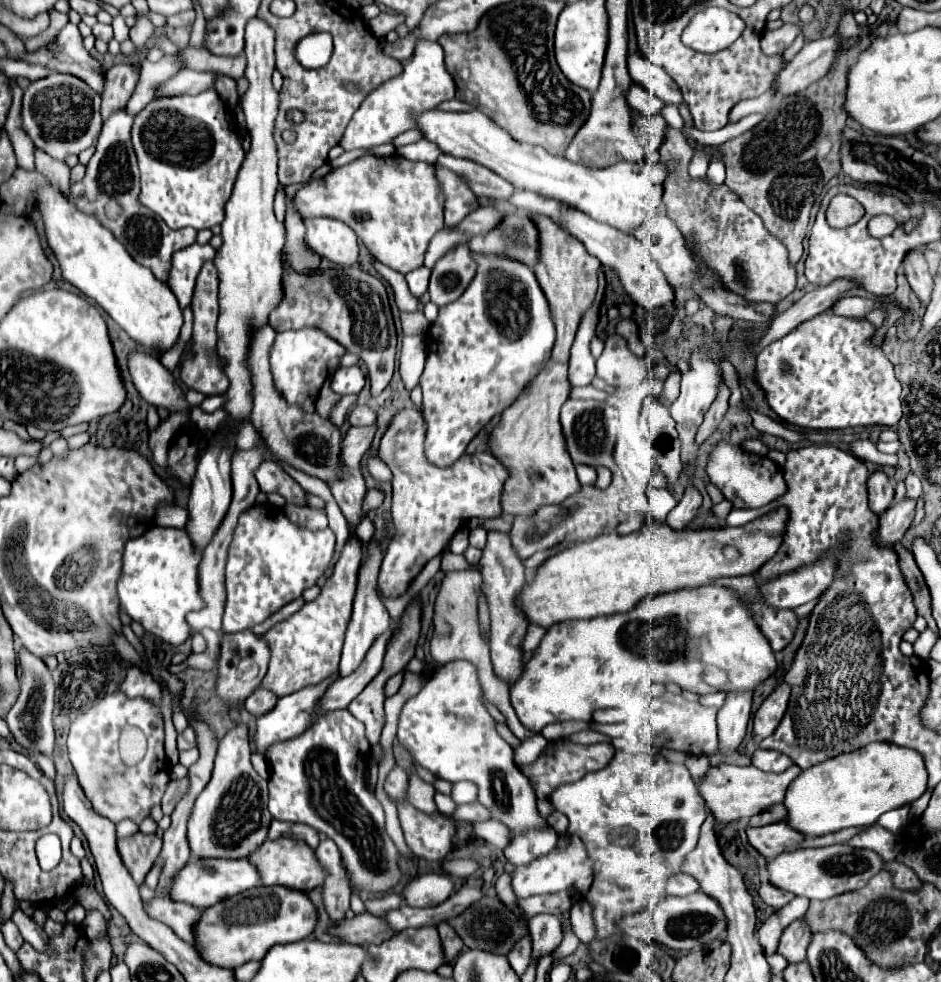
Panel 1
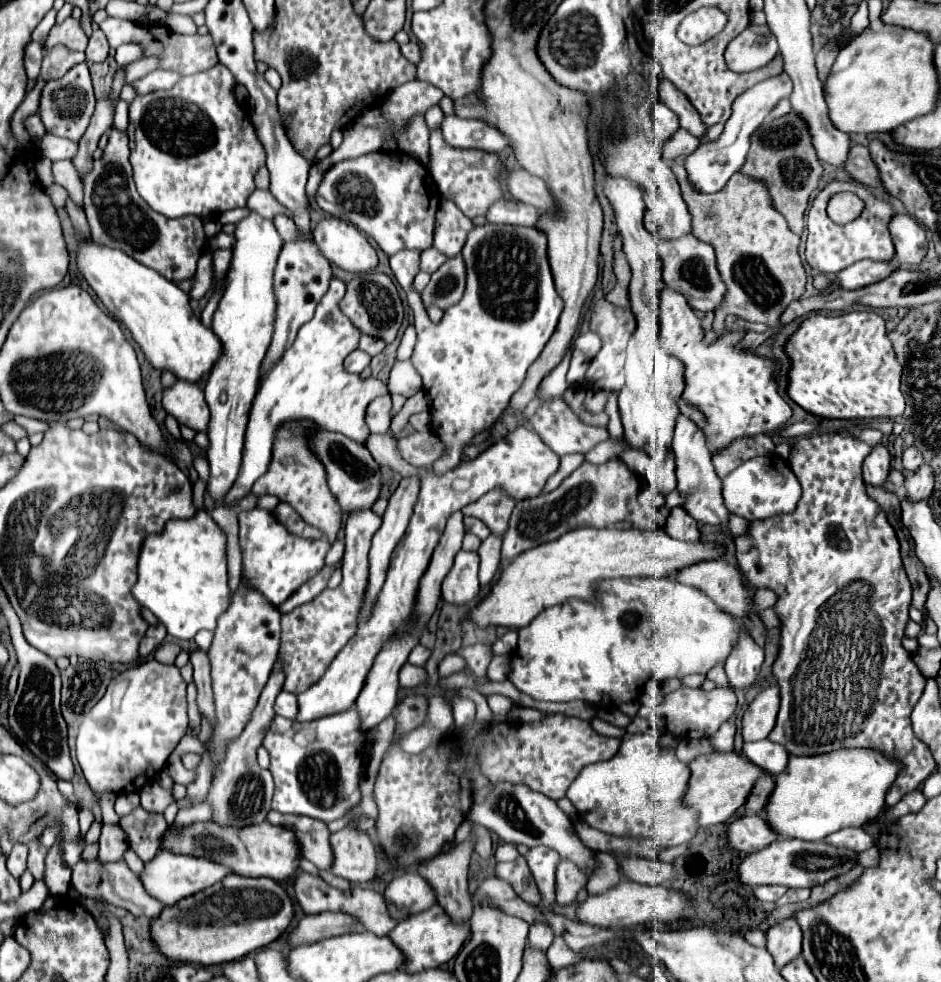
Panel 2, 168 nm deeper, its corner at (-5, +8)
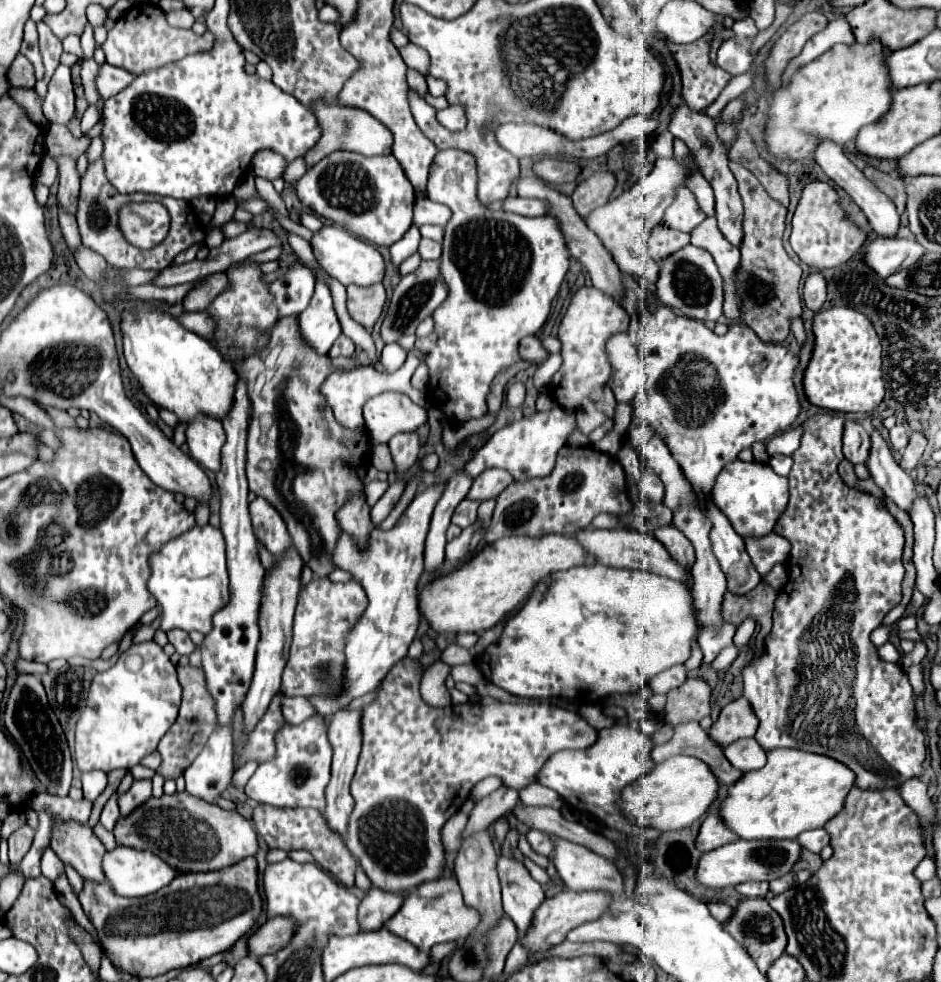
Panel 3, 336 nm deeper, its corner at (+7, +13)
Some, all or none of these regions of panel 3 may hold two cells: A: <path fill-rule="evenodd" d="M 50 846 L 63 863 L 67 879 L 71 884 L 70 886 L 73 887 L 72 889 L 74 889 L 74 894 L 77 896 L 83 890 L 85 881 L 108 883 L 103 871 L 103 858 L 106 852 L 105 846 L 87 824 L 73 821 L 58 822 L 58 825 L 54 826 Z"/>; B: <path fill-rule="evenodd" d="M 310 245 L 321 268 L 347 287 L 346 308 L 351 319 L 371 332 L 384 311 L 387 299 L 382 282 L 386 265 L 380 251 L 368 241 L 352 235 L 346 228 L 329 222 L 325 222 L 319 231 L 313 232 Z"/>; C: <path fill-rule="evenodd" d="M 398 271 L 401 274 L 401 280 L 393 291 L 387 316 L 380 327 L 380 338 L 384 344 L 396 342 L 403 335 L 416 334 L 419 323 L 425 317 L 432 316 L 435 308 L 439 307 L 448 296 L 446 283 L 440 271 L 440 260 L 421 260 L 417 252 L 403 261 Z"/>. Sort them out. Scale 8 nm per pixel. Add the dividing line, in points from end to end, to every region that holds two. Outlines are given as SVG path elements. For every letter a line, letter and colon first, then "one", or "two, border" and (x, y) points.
A: two, border (63, 863), (69, 864), (85, 880)
B: two, border (381, 282), (375, 282), (367, 286), (351, 283), (346, 286)
C: two, border (421, 260), (412, 272), (401, 277)

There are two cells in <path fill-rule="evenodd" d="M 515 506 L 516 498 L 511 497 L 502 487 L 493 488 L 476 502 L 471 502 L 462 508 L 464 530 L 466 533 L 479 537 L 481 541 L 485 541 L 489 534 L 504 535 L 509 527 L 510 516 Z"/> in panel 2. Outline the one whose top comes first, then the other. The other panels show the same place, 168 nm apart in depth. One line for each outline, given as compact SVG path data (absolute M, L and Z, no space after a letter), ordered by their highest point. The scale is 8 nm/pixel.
M497 487L462 508L462 514L483 521L492 534L504 535L515 506L516 498L511 497L502 487Z
M464 516L463 525L466 533L470 533L479 537L481 541L485 541L487 536L492 534L490 528L485 525L483 521L478 520L478 518L475 517Z

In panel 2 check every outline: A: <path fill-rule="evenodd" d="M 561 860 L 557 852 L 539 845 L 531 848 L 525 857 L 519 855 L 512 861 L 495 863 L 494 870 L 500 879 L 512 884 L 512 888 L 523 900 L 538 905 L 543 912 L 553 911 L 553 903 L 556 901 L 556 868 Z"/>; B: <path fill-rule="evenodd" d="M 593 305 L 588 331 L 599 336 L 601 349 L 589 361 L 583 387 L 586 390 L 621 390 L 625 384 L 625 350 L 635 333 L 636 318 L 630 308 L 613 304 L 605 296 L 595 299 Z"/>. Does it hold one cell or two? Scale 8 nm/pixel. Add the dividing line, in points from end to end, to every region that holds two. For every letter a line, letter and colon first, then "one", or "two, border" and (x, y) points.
A: two, border (525, 857), (541, 896), (538, 904)
B: one

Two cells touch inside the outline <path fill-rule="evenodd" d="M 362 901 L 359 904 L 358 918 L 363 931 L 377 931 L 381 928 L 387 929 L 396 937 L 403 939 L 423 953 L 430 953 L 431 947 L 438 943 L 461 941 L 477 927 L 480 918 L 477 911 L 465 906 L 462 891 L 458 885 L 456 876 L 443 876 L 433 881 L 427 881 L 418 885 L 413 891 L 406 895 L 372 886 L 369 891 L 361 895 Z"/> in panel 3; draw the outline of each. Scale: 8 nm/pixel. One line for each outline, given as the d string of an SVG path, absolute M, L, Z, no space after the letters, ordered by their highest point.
M442 875L439 879L422 883L422 885L418 885L413 891L408 892L404 896L401 909L393 917L390 917L388 921L385 921L383 928L387 929L387 932L396 935L396 937L412 943L412 946L416 947L419 951L429 954L431 947L438 943L447 943L450 941L458 943L458 941L465 939L477 927L479 921L480 918L477 911L465 906L456 876Z
M372 886L369 891L361 895L358 918L363 931L377 931L383 928L385 921L393 917L401 905L403 905L404 894Z

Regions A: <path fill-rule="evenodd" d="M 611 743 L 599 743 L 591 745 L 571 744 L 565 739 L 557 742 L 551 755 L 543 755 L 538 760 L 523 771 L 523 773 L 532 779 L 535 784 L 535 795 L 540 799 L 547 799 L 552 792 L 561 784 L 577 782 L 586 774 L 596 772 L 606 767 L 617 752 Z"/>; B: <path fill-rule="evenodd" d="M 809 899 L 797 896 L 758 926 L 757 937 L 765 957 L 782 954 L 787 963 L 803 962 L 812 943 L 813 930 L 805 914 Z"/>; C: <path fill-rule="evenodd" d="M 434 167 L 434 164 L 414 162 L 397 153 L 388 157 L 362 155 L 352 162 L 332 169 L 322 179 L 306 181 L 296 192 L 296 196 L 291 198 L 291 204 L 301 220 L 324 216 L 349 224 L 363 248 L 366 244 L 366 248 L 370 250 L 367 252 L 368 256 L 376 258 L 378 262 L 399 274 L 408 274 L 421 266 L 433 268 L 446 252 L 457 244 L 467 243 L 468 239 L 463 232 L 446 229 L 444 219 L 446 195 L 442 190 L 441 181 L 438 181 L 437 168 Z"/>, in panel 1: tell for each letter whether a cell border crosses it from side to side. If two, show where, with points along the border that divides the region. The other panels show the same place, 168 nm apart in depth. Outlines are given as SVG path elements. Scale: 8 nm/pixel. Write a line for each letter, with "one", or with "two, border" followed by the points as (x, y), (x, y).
A: one
B: two, border (804, 917), (801, 916), (794, 919), (785, 928), (780, 936), (777, 952)
C: two, border (446, 229), (440, 229), (429, 240), (424, 253), (423, 265)

